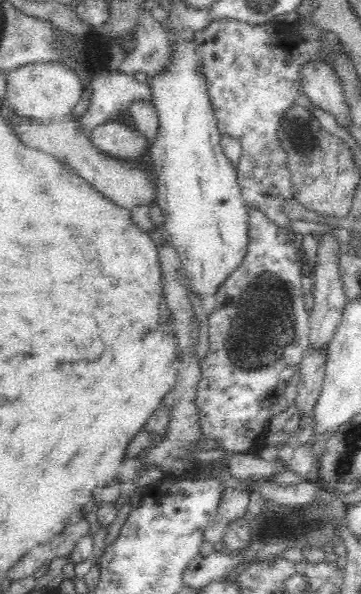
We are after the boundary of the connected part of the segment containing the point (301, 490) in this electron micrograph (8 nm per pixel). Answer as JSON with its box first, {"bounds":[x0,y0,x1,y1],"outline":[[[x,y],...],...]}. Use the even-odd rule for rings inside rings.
{"bounds":[248,479,318,505],"outline":[[[256,479],[248,492],[258,491],[265,499],[272,499],[280,505],[301,505],[316,499],[318,483],[313,479],[301,480],[296,484],[279,485],[267,479]]]}

